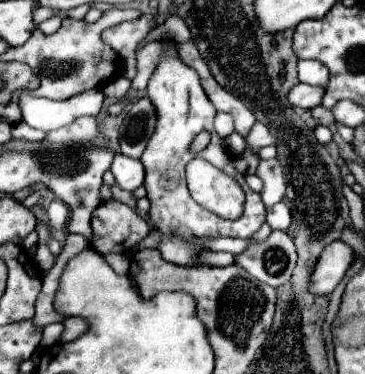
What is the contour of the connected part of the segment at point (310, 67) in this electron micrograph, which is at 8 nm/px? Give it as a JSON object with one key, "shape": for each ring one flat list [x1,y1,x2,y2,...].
{"shape":[[299,61,299,81,315,87,327,87,329,69,317,61]]}

